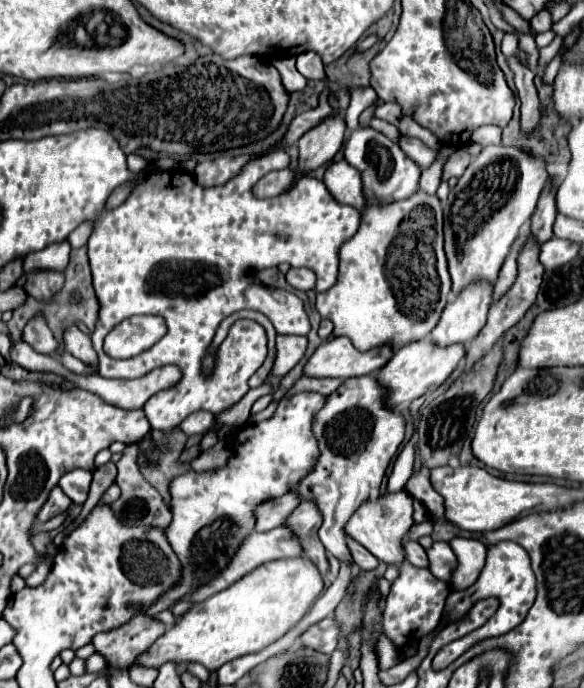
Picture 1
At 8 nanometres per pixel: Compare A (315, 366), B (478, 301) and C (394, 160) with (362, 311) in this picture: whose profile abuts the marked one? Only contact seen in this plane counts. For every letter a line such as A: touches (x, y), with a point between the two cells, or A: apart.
A: touches (360, 349)
B: touches (439, 318)
C: touches (362, 189)

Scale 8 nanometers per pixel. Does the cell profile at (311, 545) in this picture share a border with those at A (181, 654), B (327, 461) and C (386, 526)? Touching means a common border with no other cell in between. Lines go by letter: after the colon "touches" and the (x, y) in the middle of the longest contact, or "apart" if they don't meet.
A: touches (315, 565)
B: touches (322, 523)
C: apart

